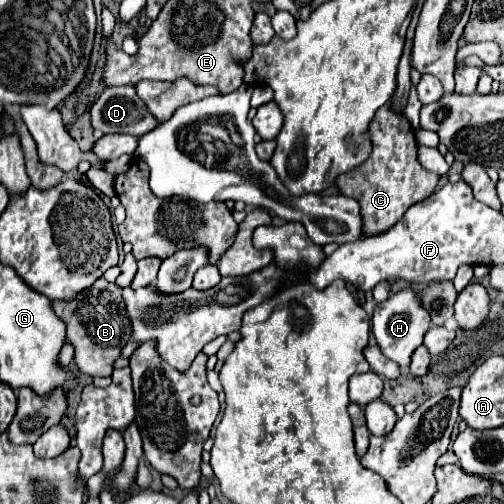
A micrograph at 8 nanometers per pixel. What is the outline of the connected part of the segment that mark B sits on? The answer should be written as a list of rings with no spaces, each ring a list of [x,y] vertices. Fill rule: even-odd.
[[[100,278],[80,298],[72,302],[56,300],[52,302],[52,308],[68,326],[66,342],[74,344],[76,348],[74,360],[80,372],[90,376],[110,376],[114,370],[114,362],[120,358],[122,348],[130,342],[132,336],[132,320],[126,312],[120,288]]]

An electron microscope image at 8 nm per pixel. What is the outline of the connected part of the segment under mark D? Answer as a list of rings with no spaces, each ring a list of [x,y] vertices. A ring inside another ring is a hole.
[[[134,86],[106,88],[90,106],[90,122],[102,134],[132,136],[142,136],[160,124],[144,100],[140,100]]]

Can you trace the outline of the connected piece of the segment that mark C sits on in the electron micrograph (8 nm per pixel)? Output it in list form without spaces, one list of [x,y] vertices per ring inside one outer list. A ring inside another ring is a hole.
[[[384,104],[376,112],[368,134],[372,140],[370,158],[356,170],[344,172],[336,178],[340,192],[358,200],[360,204],[360,214],[364,220],[362,236],[382,234],[388,228],[392,228],[412,204],[426,200],[436,190],[436,184],[440,180],[438,174],[424,170],[418,162],[418,144],[414,130],[406,116],[394,112],[390,104]]]

